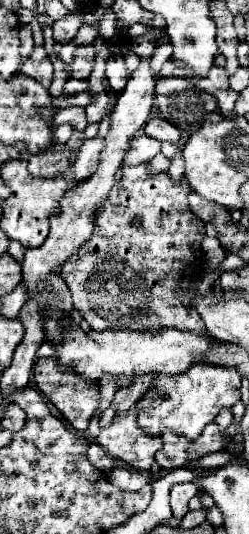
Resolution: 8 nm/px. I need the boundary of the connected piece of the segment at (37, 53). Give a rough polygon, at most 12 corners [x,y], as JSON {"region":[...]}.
{"region":[[46,49],[34,51],[20,73],[48,89],[52,83],[52,61]]}

